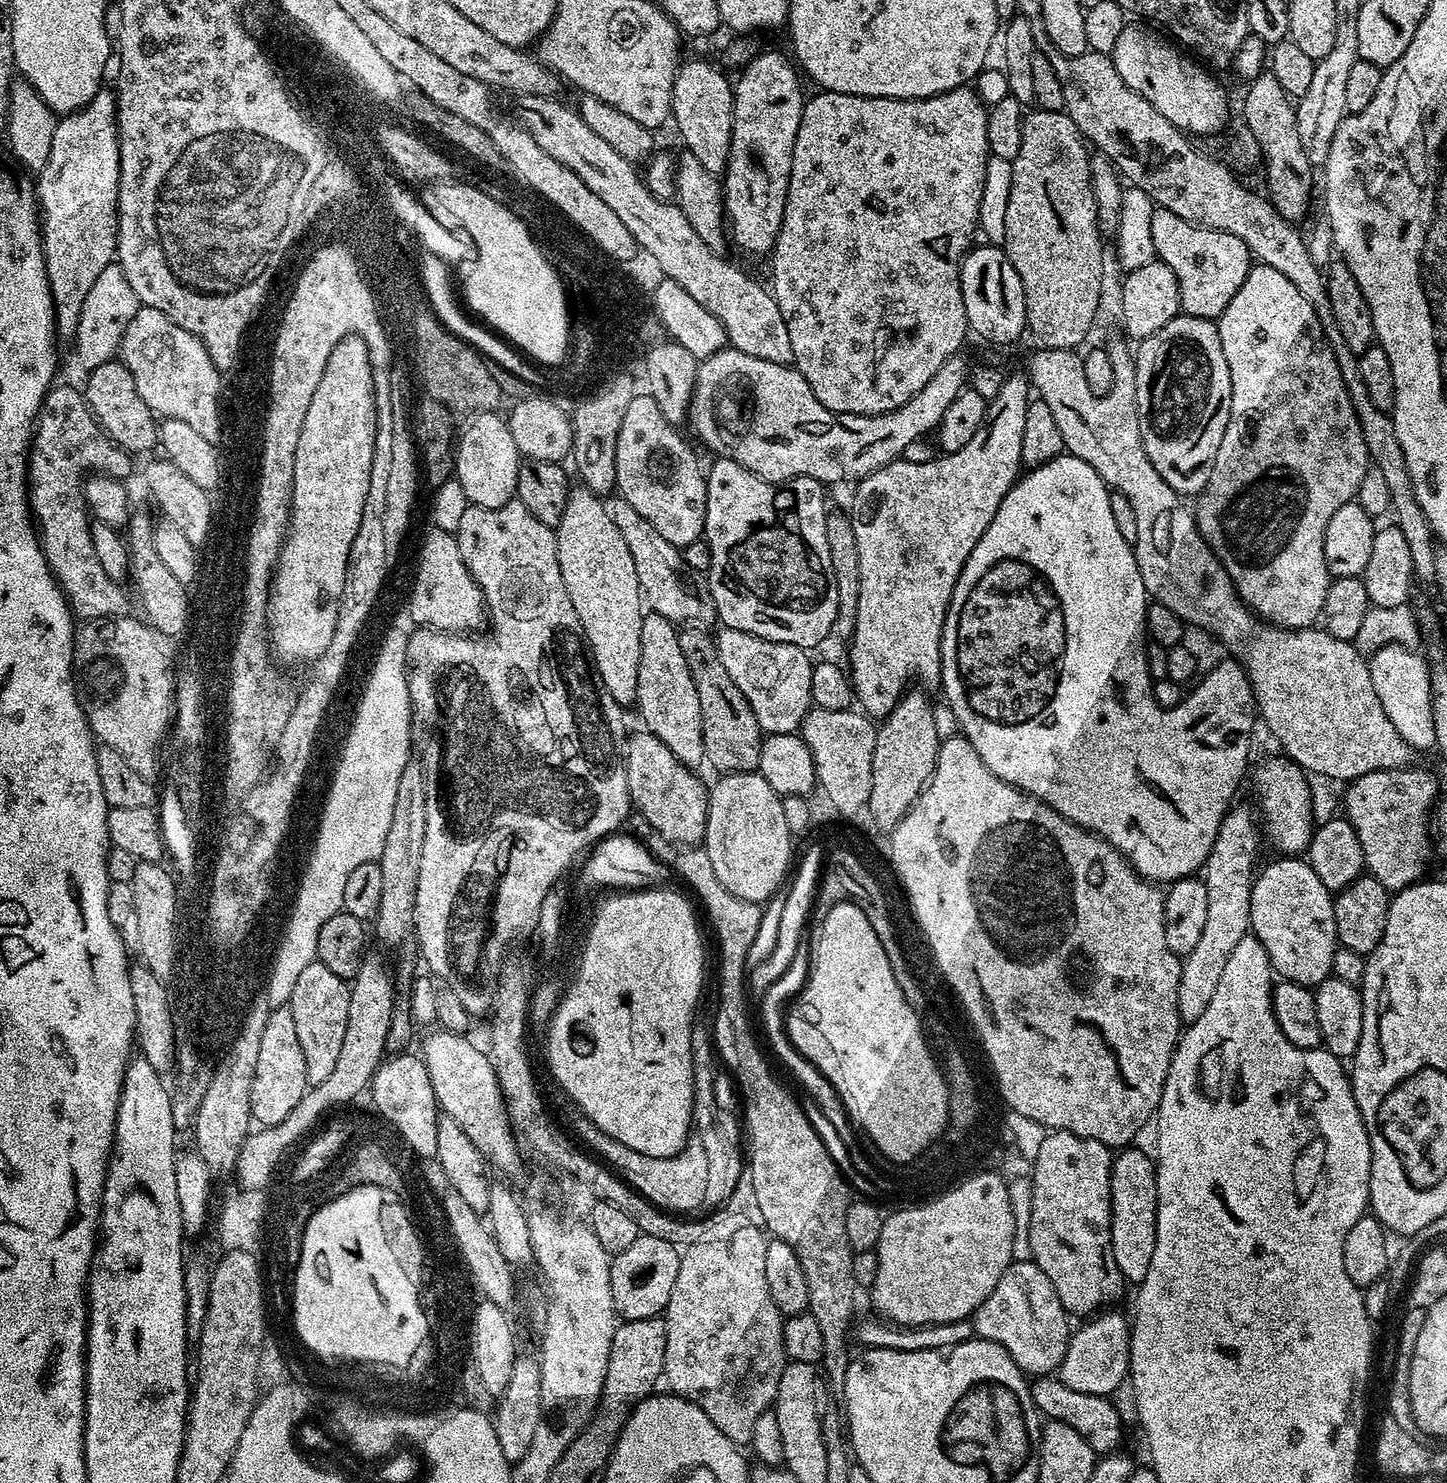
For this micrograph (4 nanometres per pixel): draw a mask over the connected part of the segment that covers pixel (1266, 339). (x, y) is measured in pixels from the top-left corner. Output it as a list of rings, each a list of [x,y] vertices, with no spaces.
[[[1259,262],[1253,263],[1246,274],[1246,282],[1230,298],[1226,310],[1215,321],[1218,338],[1222,338],[1222,354],[1226,354],[1226,366],[1230,366],[1230,418],[1226,422],[1226,434],[1222,434],[1222,446],[1218,446],[1218,458],[1214,458],[1214,466],[1210,474],[1210,482],[1200,493],[1194,504],[1196,525],[1204,535],[1204,540],[1212,547],[1212,552],[1222,562],[1226,574],[1236,587],[1236,594],[1260,617],[1261,620],[1274,624],[1278,628],[1311,628],[1321,619],[1326,602],[1326,590],[1330,583],[1330,573],[1326,566],[1324,539],[1326,526],[1330,518],[1342,506],[1353,503],[1357,499],[1356,491],[1364,484],[1364,475],[1370,472],[1370,461],[1366,442],[1362,438],[1362,430],[1358,426],[1358,418],[1354,414],[1354,406],[1350,402],[1350,394],[1343,385],[1342,374],[1338,362],[1328,345],[1326,334],[1315,314],[1315,308],[1302,296],[1301,291],[1281,271]]]

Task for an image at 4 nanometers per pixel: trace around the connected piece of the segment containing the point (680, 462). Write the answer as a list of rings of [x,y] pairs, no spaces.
[[[650,394],[633,395],[630,410],[626,410],[626,418],[622,422],[622,430],[618,430],[618,454],[616,455],[616,487],[622,498],[662,534],[666,541],[676,549],[682,550],[690,542],[701,539],[704,535],[704,519],[706,518],[706,498],[708,482],[705,469],[700,469],[692,448],[679,436],[677,429],[658,410],[658,402]]]

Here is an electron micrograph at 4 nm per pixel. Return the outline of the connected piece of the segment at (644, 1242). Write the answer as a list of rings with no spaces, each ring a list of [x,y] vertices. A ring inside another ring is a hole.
[[[641,1234],[638,1242],[634,1242],[627,1250],[622,1250],[622,1254],[611,1257],[610,1290],[614,1298],[617,1317],[623,1318],[625,1321],[659,1317],[667,1308],[670,1302],[670,1293],[674,1290],[674,1282],[678,1279],[681,1253],[681,1249],[677,1245],[662,1242],[662,1238]]]

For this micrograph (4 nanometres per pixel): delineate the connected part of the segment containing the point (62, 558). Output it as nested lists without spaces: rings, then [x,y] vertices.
[[[63,382],[49,388],[36,418],[28,469],[30,508],[34,513],[34,524],[38,529],[44,557],[52,568],[57,584],[64,589],[73,613],[84,622],[101,616],[122,617],[126,612],[124,607],[128,604],[120,589],[123,587],[117,581],[104,584],[104,576],[100,576],[102,568],[96,568],[96,552],[88,552],[84,524],[76,520],[76,508],[68,508],[68,504],[64,504],[64,476],[77,476],[81,481],[85,479],[80,464],[84,464],[84,456],[92,456],[92,436],[88,436],[88,432],[92,432],[94,419],[80,388]]]

